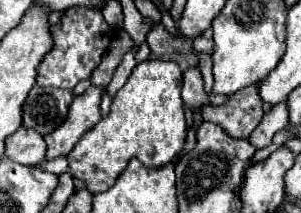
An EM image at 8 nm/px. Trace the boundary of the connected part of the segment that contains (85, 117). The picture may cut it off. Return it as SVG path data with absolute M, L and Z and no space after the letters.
M89 86L85 94L75 96L65 122L55 132L45 136L47 160L61 154L69 154L71 148L81 140L81 136L101 120L99 104L103 92L105 86Z

